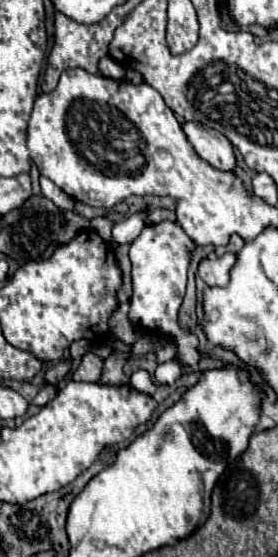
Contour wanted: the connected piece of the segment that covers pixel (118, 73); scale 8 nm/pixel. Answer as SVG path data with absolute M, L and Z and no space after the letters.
M106 56L106 58L102 58L98 62L98 70L100 70L100 74L104 78L114 78L114 80L122 80L124 78L124 68L110 56Z

